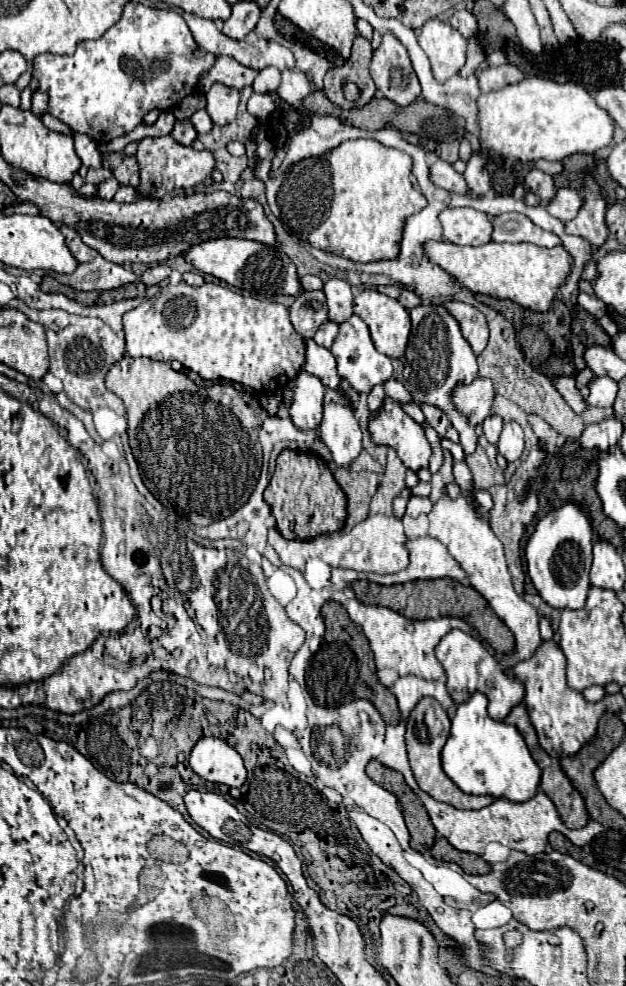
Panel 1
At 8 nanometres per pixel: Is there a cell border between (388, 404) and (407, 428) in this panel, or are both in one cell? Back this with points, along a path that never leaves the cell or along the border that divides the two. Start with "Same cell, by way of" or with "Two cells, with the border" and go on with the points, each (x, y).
Same cell, by way of (395, 407), (401, 431)

